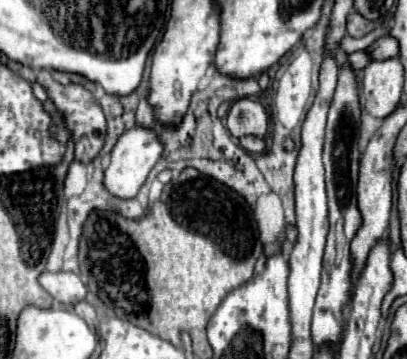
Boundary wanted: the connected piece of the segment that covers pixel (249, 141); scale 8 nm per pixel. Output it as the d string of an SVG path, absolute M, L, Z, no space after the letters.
M242 136L240 138L240 146L248 152L254 152L254 154L260 154L264 150L264 142L256 136Z

